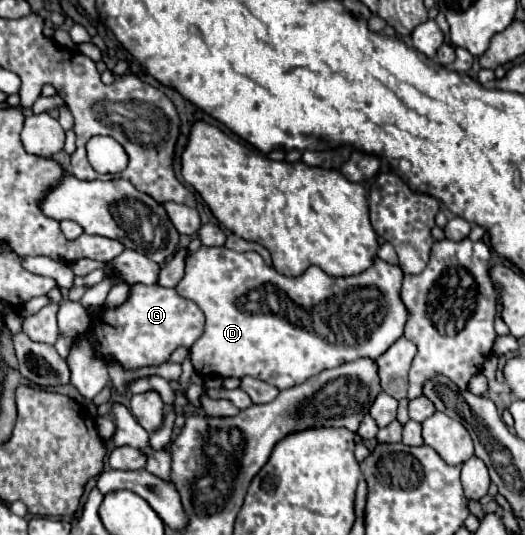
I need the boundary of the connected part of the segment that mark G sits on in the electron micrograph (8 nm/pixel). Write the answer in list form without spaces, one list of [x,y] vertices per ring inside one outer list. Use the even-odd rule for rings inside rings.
[[[142,283],[132,285],[126,303],[116,309],[102,309],[98,315],[94,315],[90,325],[96,355],[118,361],[126,369],[160,365],[176,347],[190,347],[202,335],[202,331],[204,313],[196,303],[180,297],[174,289]]]

